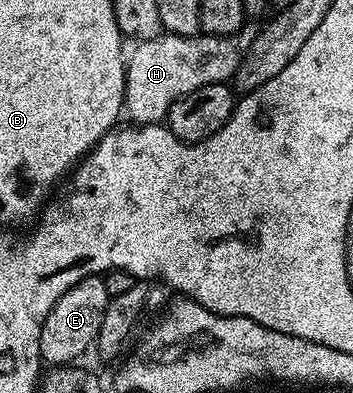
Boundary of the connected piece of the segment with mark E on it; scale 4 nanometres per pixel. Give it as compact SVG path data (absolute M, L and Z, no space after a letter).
M104 276L88 277L71 291L67 291L51 307L47 319L43 323L43 331L39 331L39 351L41 360L46 366L71 365L80 362L85 352L94 348L99 335L99 323L103 323L103 311L107 311L107 287Z

